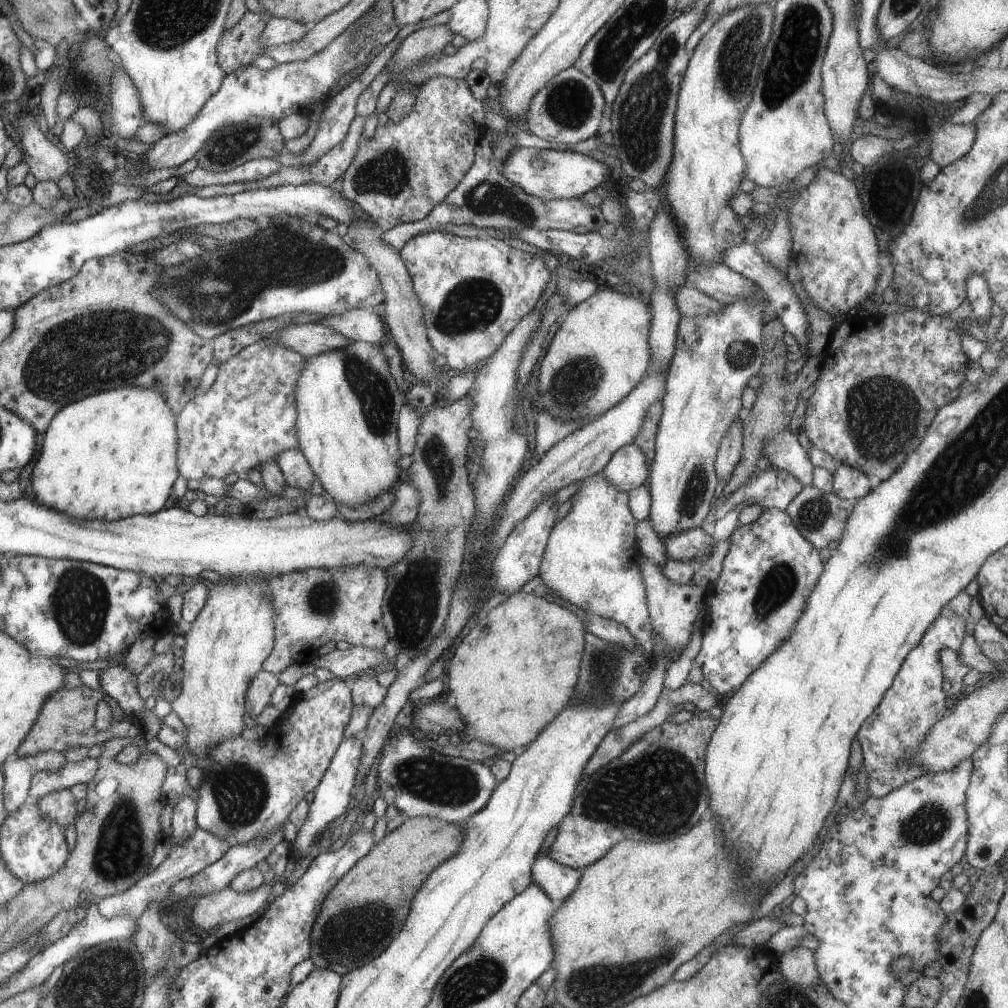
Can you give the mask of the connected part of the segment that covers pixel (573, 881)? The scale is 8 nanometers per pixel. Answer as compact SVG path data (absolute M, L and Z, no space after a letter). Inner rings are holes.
M548 850L537 854L532 870L533 882L543 888L557 904L564 902L572 894L582 873L579 869L554 861Z

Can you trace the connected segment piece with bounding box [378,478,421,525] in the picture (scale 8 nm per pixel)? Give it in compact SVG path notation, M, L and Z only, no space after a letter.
M404 478L393 492L395 494L393 506L378 517L389 523L410 525L419 517L420 491L412 481Z

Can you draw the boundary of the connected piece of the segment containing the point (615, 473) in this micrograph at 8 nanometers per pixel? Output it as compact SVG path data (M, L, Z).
M634 442L621 446L606 464L602 472L622 492L648 484L649 462L645 452Z

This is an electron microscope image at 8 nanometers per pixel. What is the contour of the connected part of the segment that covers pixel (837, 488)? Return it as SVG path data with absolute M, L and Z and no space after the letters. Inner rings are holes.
M839 463L833 474L833 482L833 492L841 494L844 499L848 500L857 501L872 490L868 475L842 463Z

